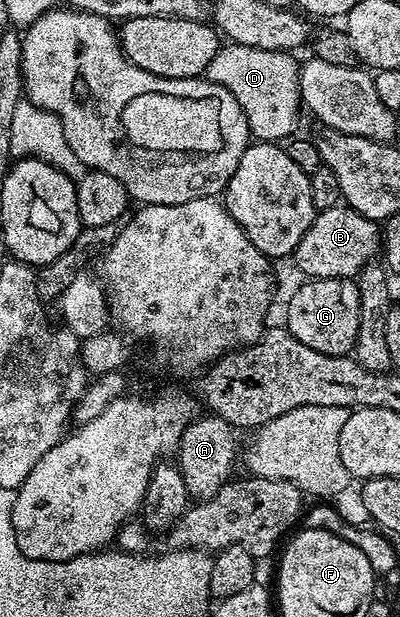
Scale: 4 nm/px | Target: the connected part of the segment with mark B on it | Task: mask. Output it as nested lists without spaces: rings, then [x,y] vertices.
[[[341,203],[328,210],[317,212],[310,223],[306,235],[298,243],[294,254],[296,265],[308,279],[321,277],[359,278],[360,272],[367,265],[377,260],[382,249],[382,229],[377,222],[366,219],[366,215],[358,215],[358,211],[349,209]]]

